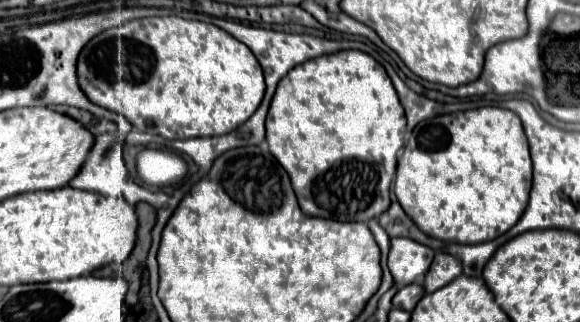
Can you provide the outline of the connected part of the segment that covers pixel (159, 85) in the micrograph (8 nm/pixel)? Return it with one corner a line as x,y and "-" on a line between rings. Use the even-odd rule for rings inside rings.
178,16
140,18
102,32
88,42
80,54
78,80
80,88
94,104
124,114
136,130
158,134
168,140
228,134
256,112
266,92
262,68
256,56
248,52
246,44
240,44
234,36
228,36
228,32
214,24

